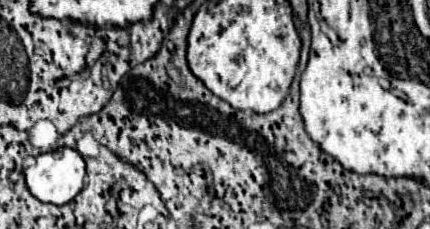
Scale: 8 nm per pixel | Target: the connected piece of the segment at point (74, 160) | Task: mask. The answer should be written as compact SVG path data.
M60 147L52 153L42 153L36 157L36 163L24 171L26 175L26 185L30 193L44 201L44 203L54 203L54 205L64 205L70 199L74 199L82 187L84 187L84 175L86 175L86 165L84 159L78 151L70 147Z

